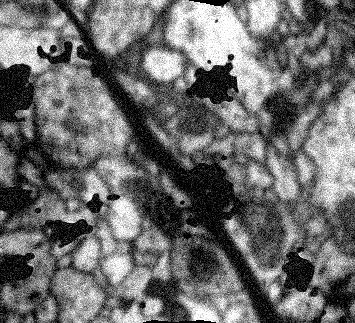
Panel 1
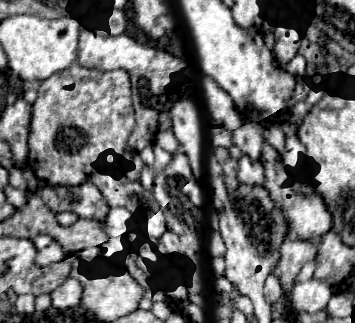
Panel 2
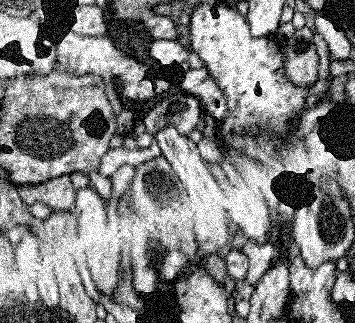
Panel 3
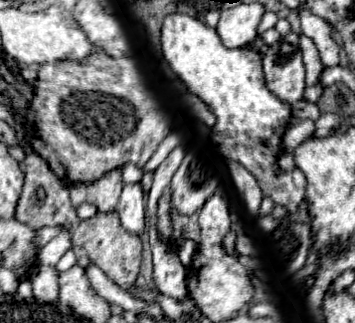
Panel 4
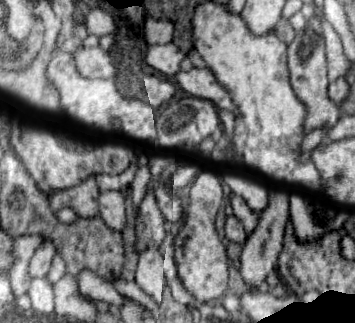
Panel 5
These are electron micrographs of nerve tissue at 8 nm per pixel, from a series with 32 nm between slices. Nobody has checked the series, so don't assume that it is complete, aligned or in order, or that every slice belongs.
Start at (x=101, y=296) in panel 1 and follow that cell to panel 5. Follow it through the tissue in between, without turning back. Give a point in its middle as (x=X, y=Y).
(x=69, y=301)

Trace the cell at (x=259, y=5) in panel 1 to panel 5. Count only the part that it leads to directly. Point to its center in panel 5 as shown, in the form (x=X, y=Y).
(x=262, y=11)

